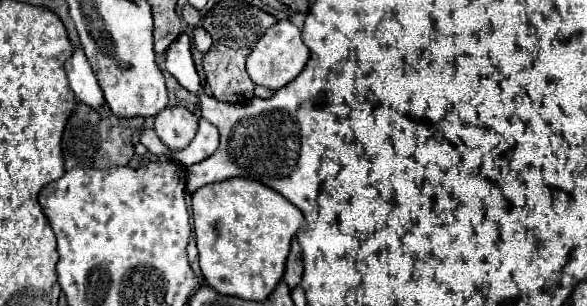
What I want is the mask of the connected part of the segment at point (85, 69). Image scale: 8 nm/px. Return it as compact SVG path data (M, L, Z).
M76 49L74 55L66 61L66 73L78 103L92 107L94 111L106 103L102 97L102 89L96 81L96 75L92 73L82 49Z

